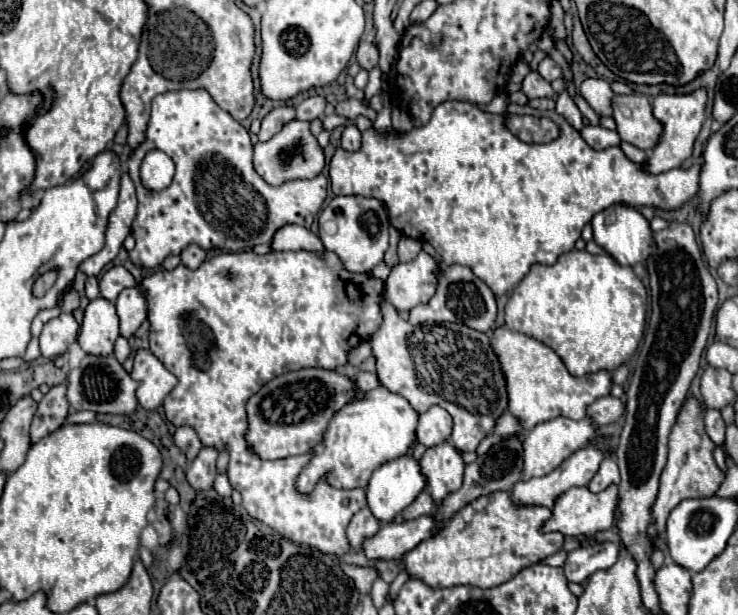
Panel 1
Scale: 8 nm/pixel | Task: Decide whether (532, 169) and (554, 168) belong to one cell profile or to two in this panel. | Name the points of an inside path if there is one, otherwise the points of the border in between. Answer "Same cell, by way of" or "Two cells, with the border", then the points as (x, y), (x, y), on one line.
Same cell, by way of (542, 167)

